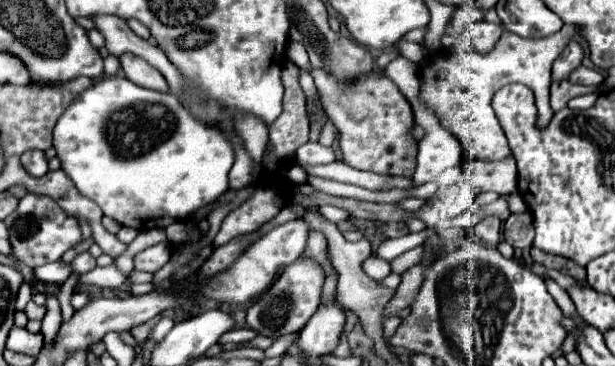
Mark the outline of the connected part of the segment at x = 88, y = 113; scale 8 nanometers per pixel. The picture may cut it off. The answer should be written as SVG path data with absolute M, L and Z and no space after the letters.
M106 77L76 97L56 123L54 149L76 189L96 201L106 217L136 231L186 221L200 207L216 201L228 191L228 171L234 165L234 143L226 131L198 121L172 93L138 87L126 77Z

